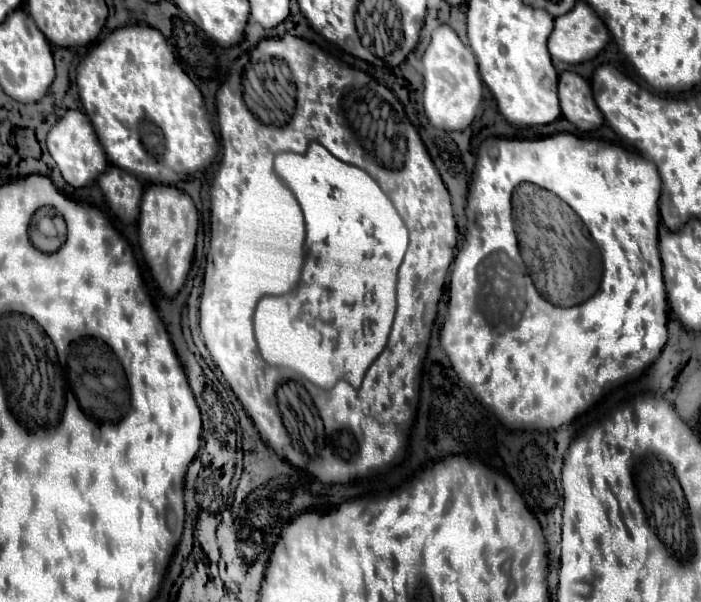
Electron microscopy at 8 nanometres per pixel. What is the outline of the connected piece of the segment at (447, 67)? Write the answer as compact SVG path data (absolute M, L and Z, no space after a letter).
M439 25L433 31L431 43L423 53L423 67L425 67L423 105L429 121L439 129L451 129L451 131L465 129L473 121L477 107L483 99L481 77L471 47L461 43L459 35L453 31L451 25Z

